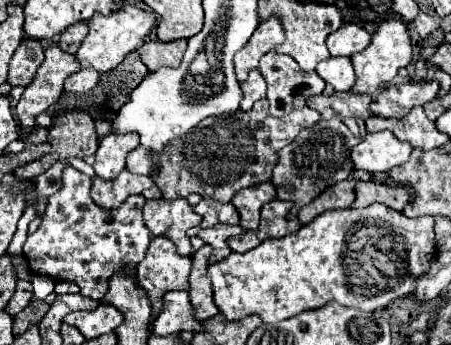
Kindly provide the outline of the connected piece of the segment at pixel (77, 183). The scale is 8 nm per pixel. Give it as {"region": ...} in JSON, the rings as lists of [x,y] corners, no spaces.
{"region":[[[72,166],[64,168],[62,188],[48,198],[38,230],[28,234],[24,256],[32,274],[72,280],[84,296],[102,302],[108,278],[122,268],[134,268],[144,258],[150,230],[142,220],[142,206],[146,202],[142,194],[130,196],[118,210],[106,210],[90,198],[90,186],[92,180],[86,174]]]}

